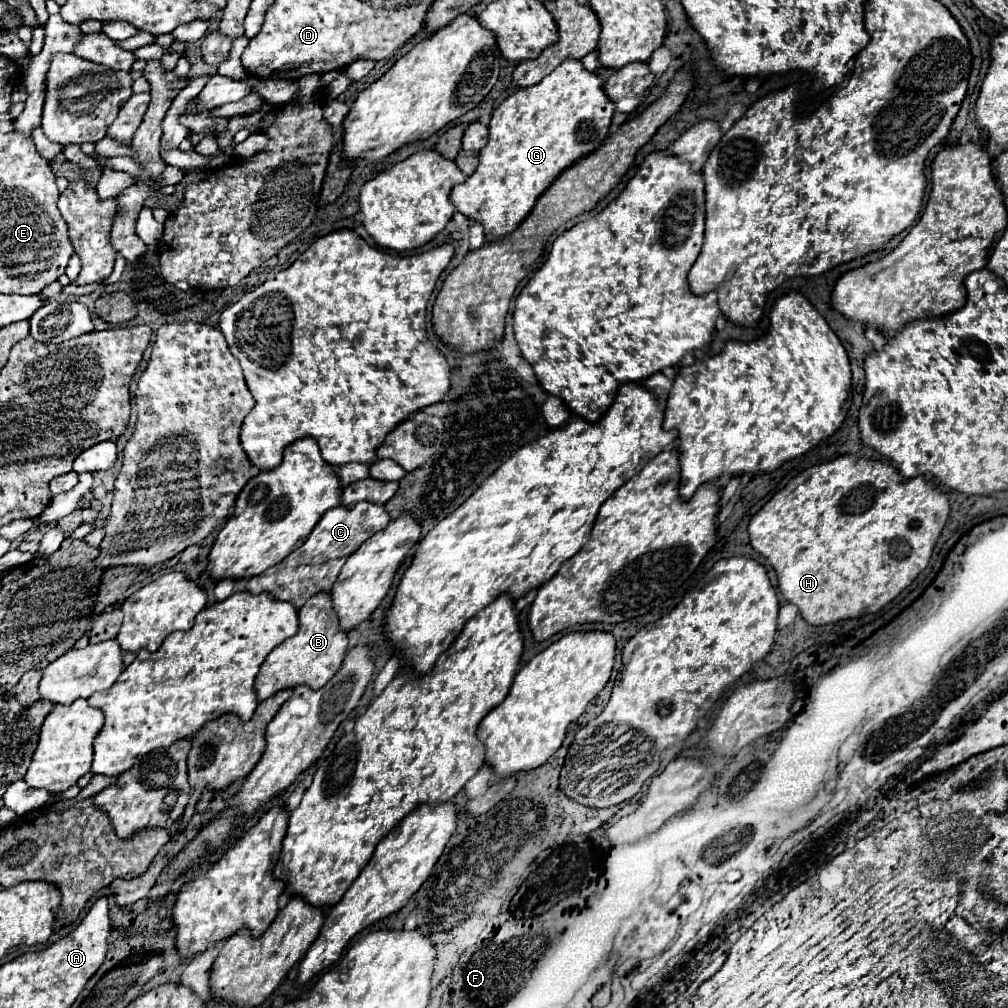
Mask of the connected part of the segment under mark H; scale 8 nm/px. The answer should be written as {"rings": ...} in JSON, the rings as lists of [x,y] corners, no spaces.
{"rings":[[[846,454],[846,456],[840,456],[824,462],[822,464],[816,464],[800,474],[796,474],[780,492],[776,492],[750,520],[748,524],[748,534],[750,534],[750,544],[756,552],[760,552],[768,562],[770,566],[774,568],[776,576],[778,576],[778,588],[782,592],[782,596],[798,606],[802,618],[808,622],[808,624],[814,624],[814,626],[822,626],[822,624],[830,624],[830,622],[838,622],[838,620],[850,620],[850,618],[860,618],[864,614],[872,614],[872,612],[878,612],[880,608],[884,608],[888,602],[892,602],[904,588],[908,588],[916,576],[928,566],[928,560],[930,560],[930,554],[932,554],[932,548],[948,520],[948,514],[950,514],[950,504],[948,504],[948,498],[938,492],[934,486],[930,486],[922,476],[916,476],[916,478],[904,478],[898,474],[898,470],[888,464],[888,462],[876,462],[876,460],[864,460],[860,456],[854,456],[854,454]]]}

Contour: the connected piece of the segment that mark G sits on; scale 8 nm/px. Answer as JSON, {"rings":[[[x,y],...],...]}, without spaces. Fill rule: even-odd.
{"rings":[[[566,58],[560,66],[550,72],[544,80],[534,86],[520,88],[512,96],[508,96],[492,114],[488,124],[490,140],[480,150],[480,164],[474,174],[466,178],[466,182],[456,184],[452,188],[450,200],[458,212],[466,214],[472,220],[484,224],[486,238],[510,234],[532,210],[536,198],[554,182],[554,178],[566,170],[570,164],[590,154],[608,134],[610,122],[614,114],[614,102],[606,96],[602,78],[596,72],[590,72],[576,58]]]}

